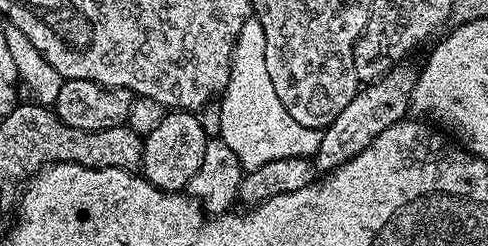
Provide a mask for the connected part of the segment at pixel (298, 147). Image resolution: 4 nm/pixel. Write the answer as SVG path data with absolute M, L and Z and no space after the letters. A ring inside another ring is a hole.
M252 16L243 24L237 43L233 45L229 79L220 102L221 111L217 114L217 122L221 125L219 137L231 152L235 152L242 171L271 164L271 160L309 158L320 146L322 131L295 124L291 112L279 104L279 96L275 96L275 88L271 88L271 76L267 76L263 28Z

